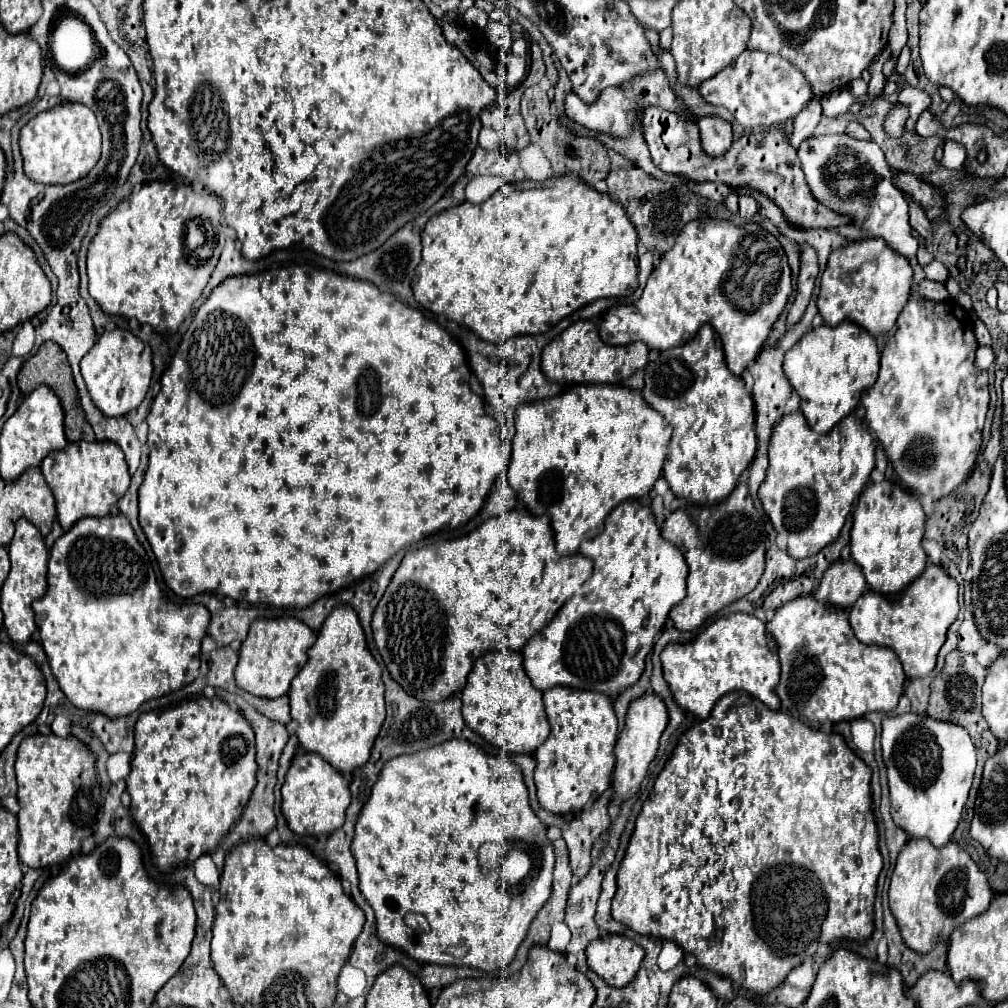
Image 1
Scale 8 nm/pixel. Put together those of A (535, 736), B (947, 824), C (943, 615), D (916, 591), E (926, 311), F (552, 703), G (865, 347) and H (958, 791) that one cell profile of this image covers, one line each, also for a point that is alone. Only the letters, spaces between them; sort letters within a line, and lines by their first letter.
A
B H
C D
E
F
G

